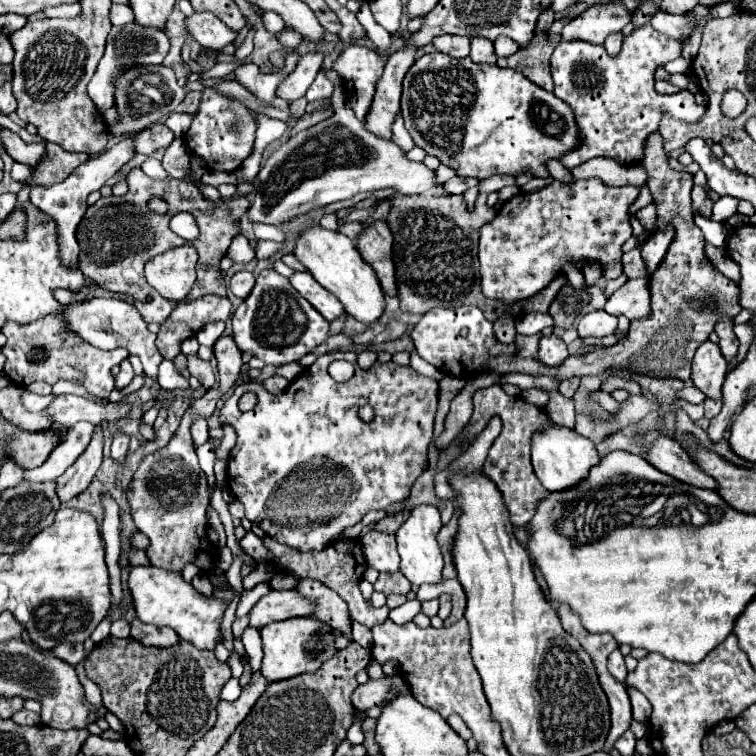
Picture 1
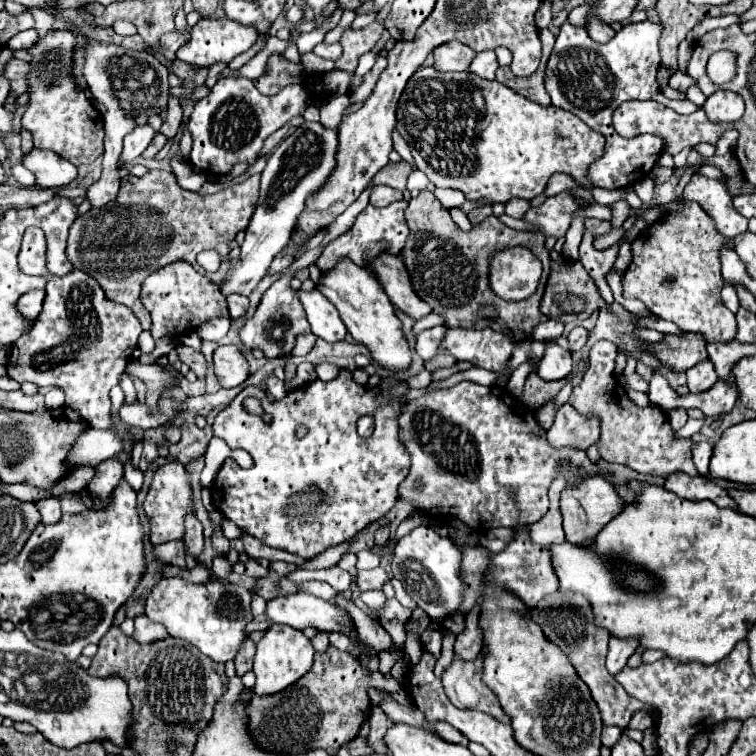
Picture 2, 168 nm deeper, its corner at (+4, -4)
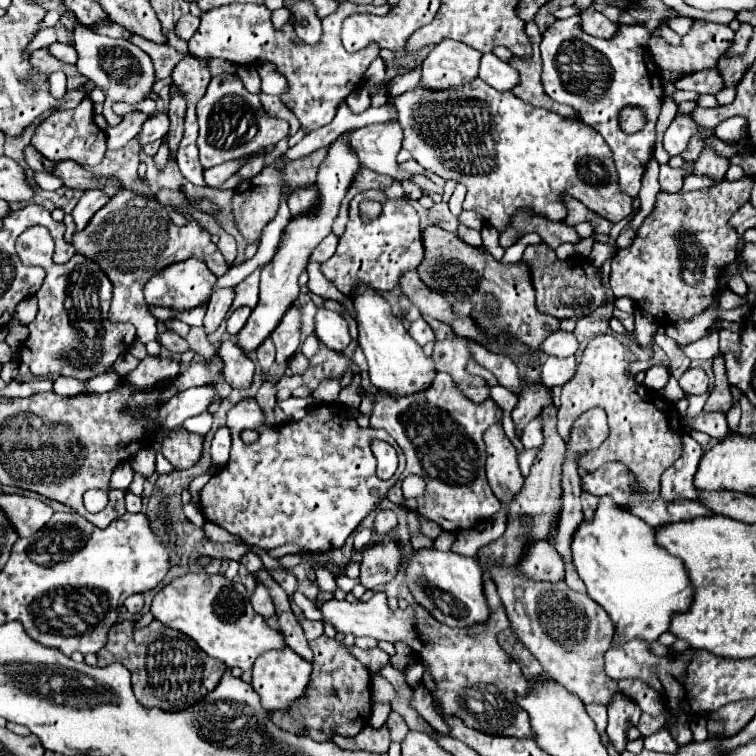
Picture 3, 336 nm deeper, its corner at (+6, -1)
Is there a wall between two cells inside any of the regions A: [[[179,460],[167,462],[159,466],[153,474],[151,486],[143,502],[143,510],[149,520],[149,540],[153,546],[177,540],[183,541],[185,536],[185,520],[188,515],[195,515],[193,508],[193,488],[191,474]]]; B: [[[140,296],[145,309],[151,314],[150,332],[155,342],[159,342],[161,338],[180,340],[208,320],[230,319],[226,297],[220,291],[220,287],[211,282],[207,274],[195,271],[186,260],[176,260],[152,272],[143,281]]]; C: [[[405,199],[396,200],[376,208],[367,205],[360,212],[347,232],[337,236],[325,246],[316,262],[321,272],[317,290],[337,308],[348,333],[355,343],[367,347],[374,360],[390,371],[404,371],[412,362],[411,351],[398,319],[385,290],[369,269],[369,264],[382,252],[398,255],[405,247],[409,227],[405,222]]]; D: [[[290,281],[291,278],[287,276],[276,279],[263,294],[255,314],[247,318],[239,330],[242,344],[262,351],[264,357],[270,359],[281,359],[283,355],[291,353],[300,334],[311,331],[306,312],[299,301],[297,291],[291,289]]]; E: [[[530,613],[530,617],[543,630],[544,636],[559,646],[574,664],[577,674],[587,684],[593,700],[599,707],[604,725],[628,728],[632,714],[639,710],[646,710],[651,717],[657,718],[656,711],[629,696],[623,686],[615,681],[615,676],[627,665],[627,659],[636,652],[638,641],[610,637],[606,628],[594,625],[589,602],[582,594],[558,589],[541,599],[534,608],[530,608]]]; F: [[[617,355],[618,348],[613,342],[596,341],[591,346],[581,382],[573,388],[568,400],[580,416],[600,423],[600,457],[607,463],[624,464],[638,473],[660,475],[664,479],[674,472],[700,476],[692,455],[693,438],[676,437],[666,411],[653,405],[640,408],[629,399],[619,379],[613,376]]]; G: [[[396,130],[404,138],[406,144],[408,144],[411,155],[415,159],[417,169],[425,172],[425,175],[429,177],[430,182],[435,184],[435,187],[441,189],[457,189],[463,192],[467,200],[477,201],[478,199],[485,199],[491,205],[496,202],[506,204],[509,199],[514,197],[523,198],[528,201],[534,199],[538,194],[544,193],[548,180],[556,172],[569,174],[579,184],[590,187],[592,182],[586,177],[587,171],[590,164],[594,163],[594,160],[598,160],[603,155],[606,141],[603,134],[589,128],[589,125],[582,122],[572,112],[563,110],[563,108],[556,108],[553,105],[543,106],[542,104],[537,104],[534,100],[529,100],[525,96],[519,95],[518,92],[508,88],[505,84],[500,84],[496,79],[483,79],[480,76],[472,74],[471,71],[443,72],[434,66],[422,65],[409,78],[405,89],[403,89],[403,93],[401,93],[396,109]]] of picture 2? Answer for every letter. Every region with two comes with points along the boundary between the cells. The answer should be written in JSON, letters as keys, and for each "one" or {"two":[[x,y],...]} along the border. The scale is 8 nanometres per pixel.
{"A":"one","B":"one","C":{"two":[[368,268],[359,266],[349,258],[340,258],[327,270],[322,271]]},"D":"one","E":{"two":[[610,637],[607,643],[605,667],[614,677]]},"F":"one","G":"one"}

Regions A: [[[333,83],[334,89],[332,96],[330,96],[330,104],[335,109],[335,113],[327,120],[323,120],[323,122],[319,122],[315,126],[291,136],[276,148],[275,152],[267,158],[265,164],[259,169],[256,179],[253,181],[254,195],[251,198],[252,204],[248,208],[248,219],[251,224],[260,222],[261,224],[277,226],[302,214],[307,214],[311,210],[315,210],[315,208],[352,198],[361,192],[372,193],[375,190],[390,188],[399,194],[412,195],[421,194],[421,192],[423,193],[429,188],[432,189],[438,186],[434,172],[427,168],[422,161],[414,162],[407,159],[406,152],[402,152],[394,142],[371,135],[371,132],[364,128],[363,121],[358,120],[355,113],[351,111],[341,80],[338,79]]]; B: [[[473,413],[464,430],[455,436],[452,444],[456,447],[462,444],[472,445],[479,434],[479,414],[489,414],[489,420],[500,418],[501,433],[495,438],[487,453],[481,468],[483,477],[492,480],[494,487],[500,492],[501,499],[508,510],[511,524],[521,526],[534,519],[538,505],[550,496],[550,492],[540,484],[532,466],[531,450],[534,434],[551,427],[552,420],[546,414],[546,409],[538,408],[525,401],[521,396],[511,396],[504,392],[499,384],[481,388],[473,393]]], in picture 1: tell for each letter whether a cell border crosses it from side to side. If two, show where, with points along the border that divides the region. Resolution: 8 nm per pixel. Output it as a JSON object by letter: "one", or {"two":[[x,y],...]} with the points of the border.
{"A":"one","B":"one"}

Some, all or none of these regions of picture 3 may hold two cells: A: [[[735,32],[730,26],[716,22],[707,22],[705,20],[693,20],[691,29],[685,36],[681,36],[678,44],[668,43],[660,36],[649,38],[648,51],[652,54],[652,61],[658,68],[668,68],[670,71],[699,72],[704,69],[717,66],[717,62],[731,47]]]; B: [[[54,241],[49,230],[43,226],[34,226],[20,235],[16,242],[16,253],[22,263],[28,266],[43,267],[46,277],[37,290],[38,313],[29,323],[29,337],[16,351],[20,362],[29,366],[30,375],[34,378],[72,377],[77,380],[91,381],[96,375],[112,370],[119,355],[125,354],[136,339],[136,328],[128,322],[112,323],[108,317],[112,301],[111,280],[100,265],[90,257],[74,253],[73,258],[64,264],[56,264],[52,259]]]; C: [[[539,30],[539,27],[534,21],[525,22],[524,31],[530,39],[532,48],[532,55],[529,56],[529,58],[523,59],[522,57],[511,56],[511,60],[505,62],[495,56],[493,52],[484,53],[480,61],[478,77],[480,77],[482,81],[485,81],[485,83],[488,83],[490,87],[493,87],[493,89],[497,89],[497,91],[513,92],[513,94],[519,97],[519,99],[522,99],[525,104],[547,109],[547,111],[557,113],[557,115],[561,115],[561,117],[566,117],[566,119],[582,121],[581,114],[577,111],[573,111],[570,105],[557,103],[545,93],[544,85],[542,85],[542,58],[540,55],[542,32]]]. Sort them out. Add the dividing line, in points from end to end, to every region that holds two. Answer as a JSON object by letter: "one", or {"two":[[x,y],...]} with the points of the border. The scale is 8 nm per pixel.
{"A":"one","B":"one","C":{"two":[[508,63],[519,75],[519,81],[512,91]]}}

